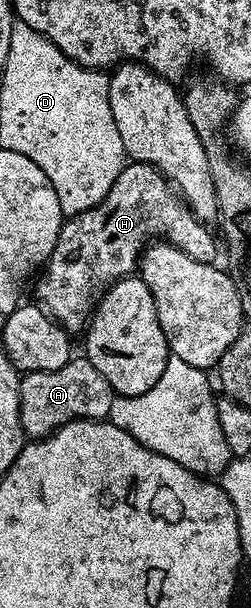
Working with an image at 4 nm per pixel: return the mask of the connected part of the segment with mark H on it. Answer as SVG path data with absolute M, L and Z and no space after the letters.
M127 162L112 189L95 207L63 222L50 259L41 272L37 302L61 327L71 333L81 332L104 292L118 280L135 274L142 252L151 241L170 243L188 253L192 261L217 264L220 243L210 229L198 220L170 180L155 167Z

